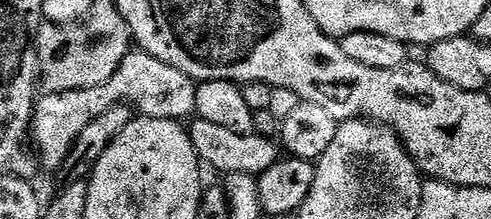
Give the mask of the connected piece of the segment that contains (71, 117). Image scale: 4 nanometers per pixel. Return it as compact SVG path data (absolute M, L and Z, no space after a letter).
M129 50L122 58L122 66L102 86L90 86L90 90L70 90L69 92L50 92L41 95L32 112L30 144L41 169L57 170L66 162L71 148L78 141L90 122L104 112L119 104L131 106L140 116L154 116L167 120L183 121L196 110L197 81L192 80L182 70L158 62L148 52Z

